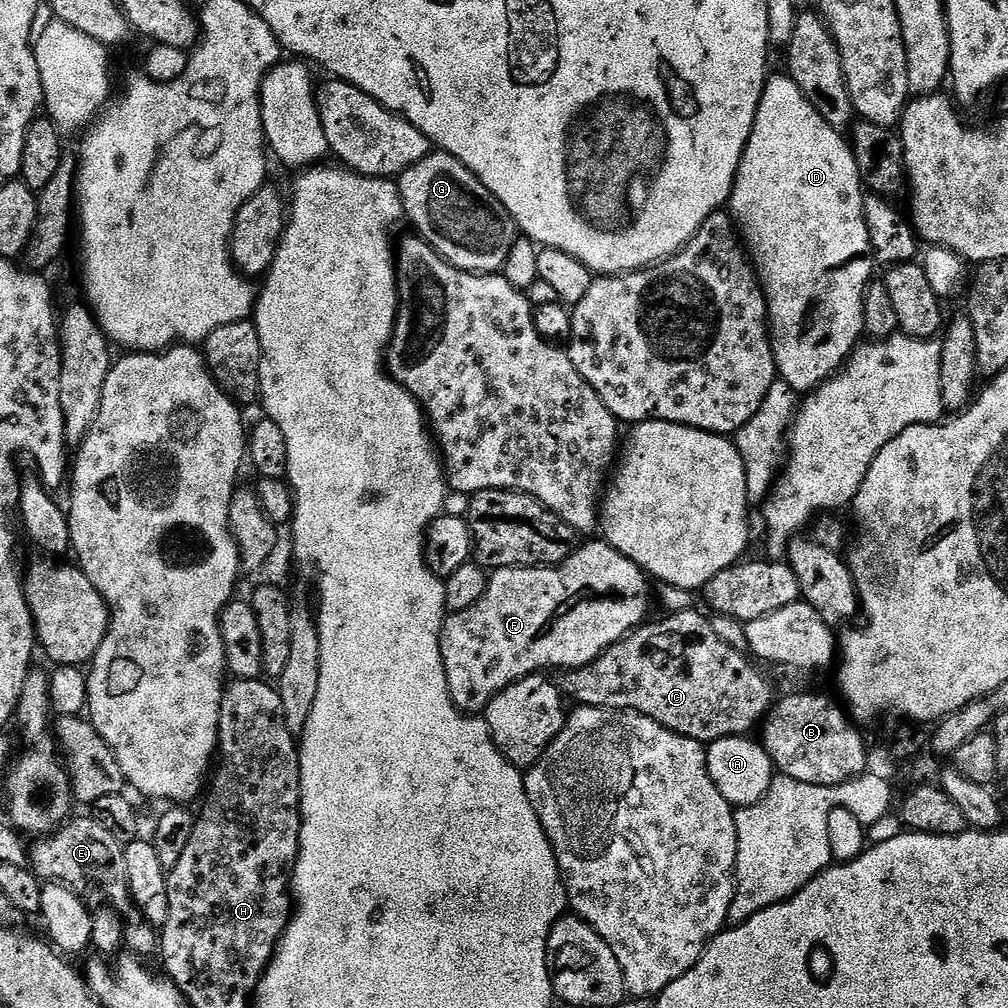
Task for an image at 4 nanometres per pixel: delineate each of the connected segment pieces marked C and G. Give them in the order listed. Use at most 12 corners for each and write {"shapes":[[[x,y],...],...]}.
{"shapes":[[[702,613],[645,623],[559,673],[586,708],[705,746],[751,733],[771,686]],[[458,158],[398,177],[407,223],[468,272],[496,274],[518,232]]]}

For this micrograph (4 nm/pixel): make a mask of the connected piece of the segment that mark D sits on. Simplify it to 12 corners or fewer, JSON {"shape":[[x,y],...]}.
{"shape":[[769,75],[730,215],[779,379],[865,335],[874,253],[851,143]]}

